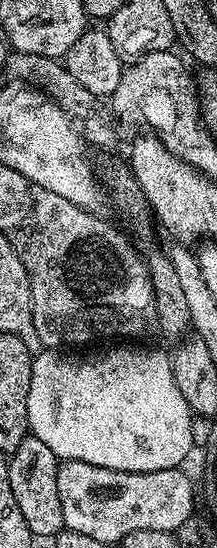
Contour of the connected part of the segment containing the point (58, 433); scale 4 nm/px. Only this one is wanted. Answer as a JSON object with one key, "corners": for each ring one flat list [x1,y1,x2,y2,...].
{"corners":[[142,344,118,345,122,346,102,350,99,354,63,352,58,348,46,348,35,353,28,388,29,433,44,440,58,459,68,462,96,464,100,468,112,468,129,474,181,467,194,446,195,419,184,396,180,396,180,388,176,388,171,355,162,350,138,346]]}

